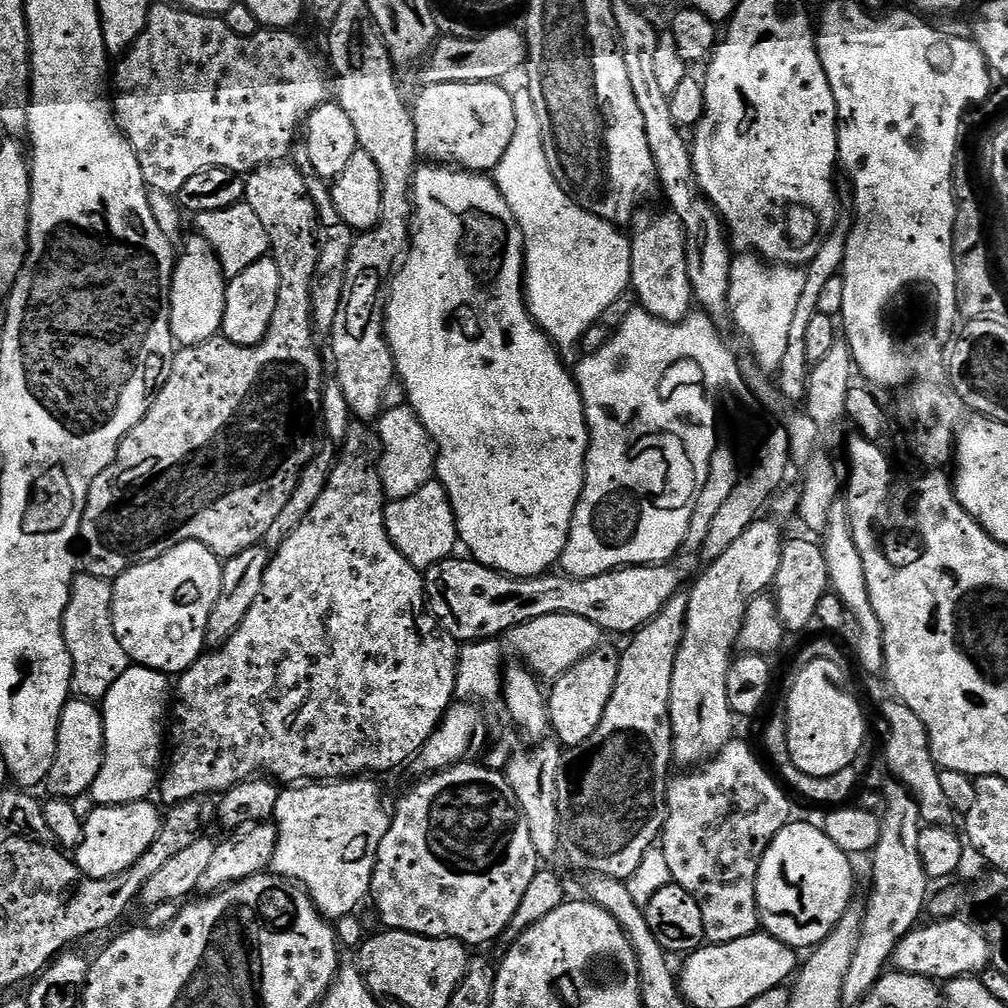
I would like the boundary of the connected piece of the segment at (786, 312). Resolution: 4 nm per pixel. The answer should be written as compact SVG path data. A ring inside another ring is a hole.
M740 254L733 259L730 270L731 311L736 316L736 328L756 348L756 360L764 368L779 369L790 342L790 326L798 311L802 290L806 290L807 271L800 266L772 264L769 266L755 254Z

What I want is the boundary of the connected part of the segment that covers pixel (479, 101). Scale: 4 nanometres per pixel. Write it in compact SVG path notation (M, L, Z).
M485 82L483 84L425 84L416 96L416 104L411 105L412 117L414 118L414 130L418 134L418 151L425 161L435 162L440 166L451 166L466 172L478 172L481 174L491 173L502 162L506 150L510 146L510 138L514 138L514 102L513 93L504 89L505 85L500 82Z

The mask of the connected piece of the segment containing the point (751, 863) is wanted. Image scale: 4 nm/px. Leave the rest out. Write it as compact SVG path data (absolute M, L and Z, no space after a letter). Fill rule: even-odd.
M733 738L722 751L703 764L685 771L688 772L685 776L677 780L675 777L668 786L668 816L664 820L662 833L666 863L670 866L672 883L682 886L682 890L686 890L686 894L698 902L698 910L702 910L704 939L708 944L738 942L738 938L753 936L761 927L756 893L760 858L768 849L770 841L793 819L789 793L781 787L771 771L768 773L764 769L765 761L761 760L752 753L750 745ZM748 828L756 828L757 837L752 836Z

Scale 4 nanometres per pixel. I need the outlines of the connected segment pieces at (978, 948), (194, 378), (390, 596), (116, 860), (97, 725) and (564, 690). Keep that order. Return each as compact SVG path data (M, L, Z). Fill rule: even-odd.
M936 918L908 932L896 943L891 963L895 971L918 974L937 982L959 980L962 976L983 973L992 963L992 948L979 923L971 924L961 918Z
M273 162L271 164L263 164L258 166L255 170L247 173L244 182L244 199L243 203L250 206L250 210L254 210L254 214L258 214L258 218L262 221L262 226L266 226L266 234L268 235L268 243L270 245L271 259L275 260L278 266L278 274L280 275L280 289L278 290L278 302L274 306L274 318L270 318L270 330L266 334L266 338L262 338L262 342L258 342L253 348L244 348L240 344L235 344L229 340L225 340L223 335L217 334L212 339L202 342L201 344L189 344L181 347L179 351L172 357L171 365L168 369L168 376L164 379L163 384L160 385L159 392L152 397L152 405L148 408L148 413L142 418L142 422L138 422L138 426L134 426L134 430L130 430L124 435L123 442L118 446L116 457L108 464L104 465L102 474L98 474L98 478L94 478L94 482L90 486L90 494L86 502L86 510L84 517L80 523L80 538L79 543L84 544L84 556L82 552L82 560L88 563L86 568L87 575L97 576L103 580L112 582L115 581L117 576L120 576L126 570L130 570L135 564L145 564L147 560L158 558L162 554L166 554L166 550L170 550L174 546L178 546L182 542L198 542L199 544L206 545L213 554L221 558L230 556L237 556L242 554L242 550L250 550L255 544L261 543L267 537L270 526L274 526L274 518L278 518L278 514L282 514L282 510L286 506L286 502L290 502L290 494L294 494L294 486L298 486L298 478L302 474L302 470L316 457L318 451L318 443L316 444L316 432L318 436L318 425L321 423L320 407L322 406L322 398L324 397L324 386L326 381L326 374L324 374L324 360L320 357L320 352L316 349L316 340L318 341L317 333L312 326L312 279L314 278L314 270L318 266L318 254L320 253L320 245L318 243L318 213L314 202L310 198L310 194L306 190L306 178L302 178L302 174L296 169L295 164L291 162Z
M354 422L348 428L348 436L342 441L342 451L328 479L328 487L324 489L322 498L314 502L303 522L271 553L262 578L262 590L258 590L254 606L250 606L246 618L242 618L242 626L238 626L226 643L215 650L205 651L185 672L179 673L177 680L180 681L174 684L170 723L166 728L166 763L158 780L158 796L165 800L165 805L180 804L195 796L211 797L229 792L236 784L257 774L267 774L277 781L285 780L285 785L292 786L297 782L339 782L345 778L376 774L372 772L388 772L408 759L409 763L419 753L440 727L444 713L452 707L456 693L458 641L447 635L428 611L421 569L415 568L396 549L386 530L386 497L378 467L378 440L373 429L371 432L368 428L371 427L364 422Z
M151 799L139 800L133 804L110 804L93 807L90 815L83 817L84 837L74 850L76 865L90 878L109 880L119 872L125 872L158 838L162 819L161 809L152 805Z
M69 699L58 722L58 738L52 765L46 777L48 796L75 801L91 789L104 751L104 713L91 700Z
M597 646L590 655L582 658L570 670L566 670L561 676L555 677L556 684L550 688L548 696L548 719L551 731L556 732L555 739L565 749L576 748L594 730L598 728L598 722L602 722L606 706L610 702L610 694L614 694L614 686L618 682L618 666L620 665L620 652L617 649Z

